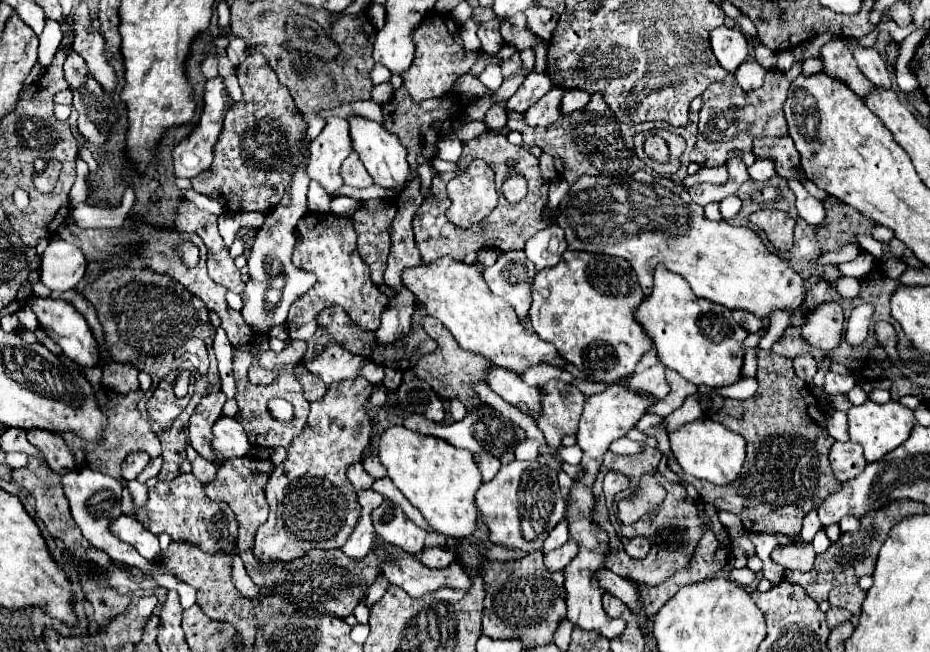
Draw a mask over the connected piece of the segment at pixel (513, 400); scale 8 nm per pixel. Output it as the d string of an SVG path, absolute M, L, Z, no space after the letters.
M493 367L491 373L487 375L487 385L489 385L499 397L503 397L507 403L511 403L513 407L517 407L517 409L521 409L523 413L531 415L533 419L537 417L537 413L543 413L539 389L523 383L517 373L513 373L513 371L509 371L509 369Z

